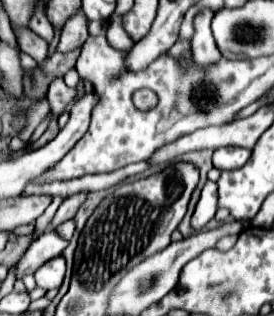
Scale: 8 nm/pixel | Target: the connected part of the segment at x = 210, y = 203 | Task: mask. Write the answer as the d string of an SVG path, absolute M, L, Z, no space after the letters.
M206 182L200 194L200 200L196 204L194 216L192 216L192 228L202 228L206 222L210 222L216 214L216 202L218 202L218 194L216 194L216 184L214 182Z

